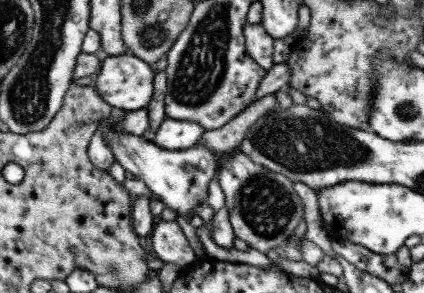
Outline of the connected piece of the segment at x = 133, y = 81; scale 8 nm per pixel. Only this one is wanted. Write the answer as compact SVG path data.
M130 54L110 55L102 61L93 85L110 107L128 112L144 109L151 102L154 92L154 77L154 67L141 58Z

